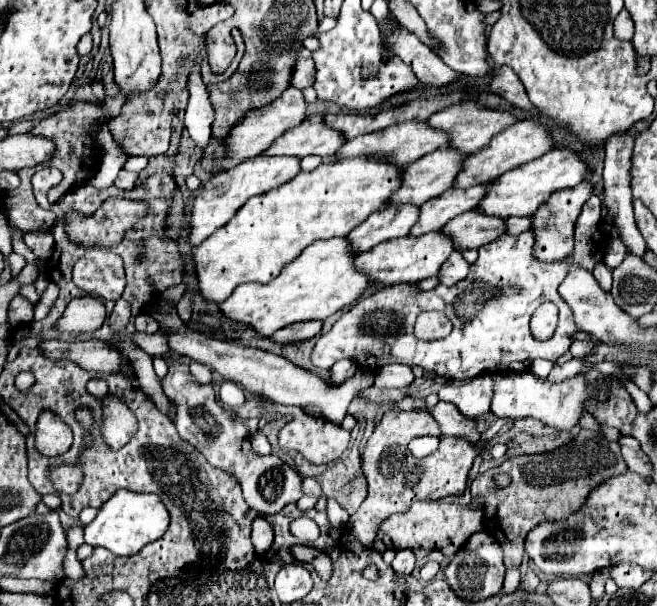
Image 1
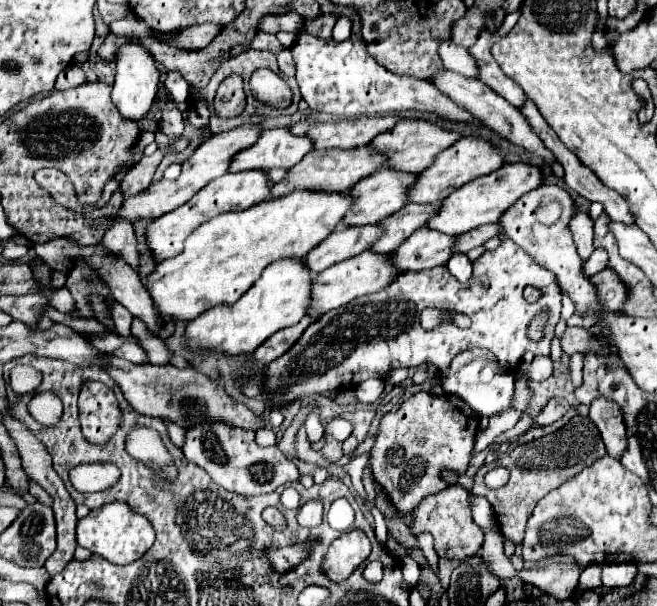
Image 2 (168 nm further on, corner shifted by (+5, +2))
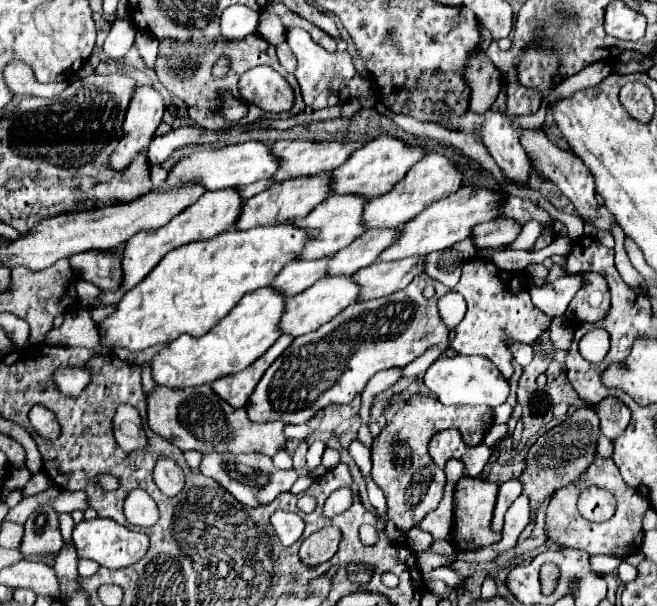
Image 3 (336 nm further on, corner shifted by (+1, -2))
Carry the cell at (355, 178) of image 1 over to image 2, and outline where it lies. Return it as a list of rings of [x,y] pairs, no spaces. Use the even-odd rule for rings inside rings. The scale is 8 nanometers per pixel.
[[[292,192],[290,196],[282,196],[276,200],[264,200],[254,204],[242,212],[228,212],[226,216],[216,216],[214,220],[198,226],[184,242],[184,250],[160,262],[152,274],[148,276],[146,290],[154,300],[154,308],[162,324],[172,320],[190,322],[202,312],[220,306],[234,304],[252,284],[258,280],[262,270],[282,258],[300,258],[310,252],[316,244],[320,244],[330,232],[338,228],[338,220],[342,220],[342,212],[350,208],[350,196],[346,194],[328,194],[328,192]]]

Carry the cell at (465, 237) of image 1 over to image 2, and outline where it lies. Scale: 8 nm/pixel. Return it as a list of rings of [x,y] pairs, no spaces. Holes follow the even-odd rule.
[[[420,228],[406,240],[406,244],[398,246],[394,254],[390,254],[390,260],[398,272],[442,266],[452,256],[454,240],[456,236],[442,236],[442,232]]]

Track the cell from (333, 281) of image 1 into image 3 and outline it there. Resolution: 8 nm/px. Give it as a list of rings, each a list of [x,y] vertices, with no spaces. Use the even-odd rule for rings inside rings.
[[[264,286],[254,292],[248,292],[226,318],[222,318],[208,334],[196,336],[180,336],[170,342],[154,360],[152,360],[152,376],[156,384],[186,388],[212,384],[214,380],[236,374],[248,368],[256,358],[260,358],[282,334],[280,318],[286,308],[286,298],[274,286]]]

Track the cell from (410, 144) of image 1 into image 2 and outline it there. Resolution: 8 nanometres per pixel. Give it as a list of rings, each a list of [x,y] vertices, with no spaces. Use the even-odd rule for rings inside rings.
[[[332,148],[332,150],[312,150],[310,154],[306,154],[294,168],[288,170],[288,174],[284,176],[282,182],[274,184],[268,198],[280,198],[280,196],[288,196],[296,190],[310,190],[310,192],[346,192],[346,188],[350,188],[350,184],[356,184],[360,178],[370,176],[372,172],[376,172],[382,166],[382,160],[386,160],[386,156],[378,156],[378,152],[374,152],[372,148],[354,148],[354,150],[340,150],[340,148]]]

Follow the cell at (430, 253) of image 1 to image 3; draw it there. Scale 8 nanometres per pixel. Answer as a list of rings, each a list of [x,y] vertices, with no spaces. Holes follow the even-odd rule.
[[[326,276],[318,280],[314,286],[306,288],[304,292],[290,296],[286,300],[286,310],[282,316],[282,332],[292,334],[292,336],[302,336],[308,334],[320,326],[324,326],[328,320],[332,320],[336,314],[340,314],[348,304],[354,304],[358,300],[358,284],[352,280],[352,276]]]

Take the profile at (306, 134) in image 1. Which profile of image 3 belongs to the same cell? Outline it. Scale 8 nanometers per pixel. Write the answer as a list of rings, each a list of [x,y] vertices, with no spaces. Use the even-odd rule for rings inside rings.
[[[248,140],[240,144],[230,144],[214,150],[198,150],[190,156],[182,158],[170,172],[168,182],[160,188],[166,190],[178,182],[198,182],[206,190],[220,190],[228,186],[240,186],[240,184],[252,184],[256,180],[268,180],[272,178],[280,168],[280,160],[268,152],[268,146],[258,140]]]

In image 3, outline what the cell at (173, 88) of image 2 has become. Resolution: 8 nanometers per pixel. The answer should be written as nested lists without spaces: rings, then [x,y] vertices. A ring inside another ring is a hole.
[[[140,32],[136,36],[136,46],[138,46],[146,66],[152,70],[156,64],[156,58],[158,58],[158,40],[150,32]]]

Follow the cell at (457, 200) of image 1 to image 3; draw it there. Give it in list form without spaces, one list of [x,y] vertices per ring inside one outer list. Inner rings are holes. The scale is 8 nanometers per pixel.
[[[402,228],[366,230],[350,246],[346,246],[344,250],[334,254],[334,258],[330,260],[330,266],[328,266],[328,276],[336,276],[336,274],[350,276],[350,274],[358,272],[360,268],[368,266],[370,262],[374,262],[378,258],[378,252],[382,252],[382,248],[388,248],[390,244],[394,244],[394,240],[398,238],[398,232],[402,232]]]

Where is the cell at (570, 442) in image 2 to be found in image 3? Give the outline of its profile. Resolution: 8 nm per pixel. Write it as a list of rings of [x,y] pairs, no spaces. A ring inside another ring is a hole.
[[[582,406],[578,408],[568,420],[554,426],[546,434],[542,434],[528,450],[526,456],[526,468],[518,476],[518,482],[522,484],[522,494],[530,500],[530,512],[536,514],[536,510],[542,506],[542,502],[552,496],[562,486],[574,482],[596,458],[596,444],[598,444],[600,428],[598,428],[598,416],[592,408]]]

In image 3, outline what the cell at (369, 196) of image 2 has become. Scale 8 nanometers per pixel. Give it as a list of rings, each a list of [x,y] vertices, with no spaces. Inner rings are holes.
[[[330,194],[322,204],[318,204],[304,220],[300,220],[298,224],[304,228],[318,228],[320,234],[314,240],[306,242],[304,252],[300,254],[300,258],[306,260],[314,260],[314,258],[322,258],[322,256],[330,256],[336,254],[338,250],[346,248],[350,242],[354,242],[358,236],[362,236],[362,232],[366,230],[366,224],[362,224],[362,210],[366,208],[370,200],[366,200],[364,196],[354,196],[354,194],[346,194],[346,196],[338,196],[338,194]]]

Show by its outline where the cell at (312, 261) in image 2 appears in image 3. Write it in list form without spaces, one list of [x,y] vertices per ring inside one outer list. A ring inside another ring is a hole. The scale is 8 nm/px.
[[[324,256],[324,260],[296,260],[286,264],[282,272],[274,278],[272,286],[278,288],[284,296],[300,294],[302,290],[310,288],[314,282],[326,276],[326,268],[332,256]]]

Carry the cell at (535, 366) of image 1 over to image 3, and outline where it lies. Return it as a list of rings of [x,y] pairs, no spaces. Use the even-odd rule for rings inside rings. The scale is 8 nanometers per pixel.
[[[514,344],[512,346],[514,350],[514,360],[520,364],[520,366],[528,366],[534,358],[534,348],[532,346],[526,346],[526,344]]]

